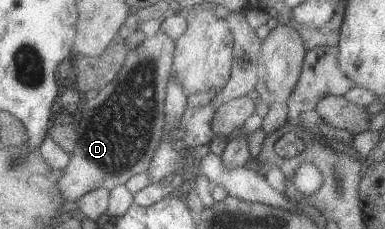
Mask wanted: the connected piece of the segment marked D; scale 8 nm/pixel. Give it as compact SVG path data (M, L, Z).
M158 30L151 38L145 36L137 52L134 49L128 50L127 58L115 78L100 88L93 99L82 100L81 117L73 123L78 136L76 145L69 164L63 169L63 174L58 180L58 189L64 200L76 201L86 192L95 189L110 191L117 184L123 184L131 176L146 170L164 125L164 98L169 77L172 76L173 55L174 41L166 33Z

